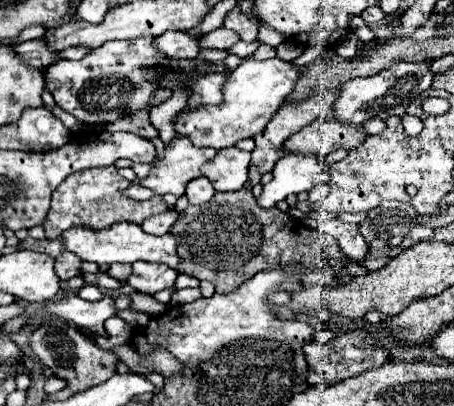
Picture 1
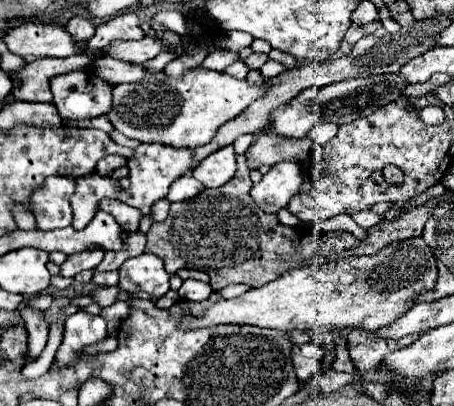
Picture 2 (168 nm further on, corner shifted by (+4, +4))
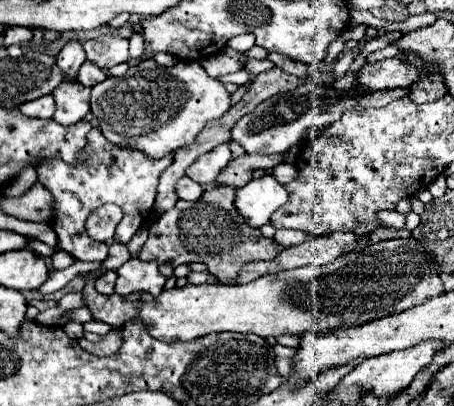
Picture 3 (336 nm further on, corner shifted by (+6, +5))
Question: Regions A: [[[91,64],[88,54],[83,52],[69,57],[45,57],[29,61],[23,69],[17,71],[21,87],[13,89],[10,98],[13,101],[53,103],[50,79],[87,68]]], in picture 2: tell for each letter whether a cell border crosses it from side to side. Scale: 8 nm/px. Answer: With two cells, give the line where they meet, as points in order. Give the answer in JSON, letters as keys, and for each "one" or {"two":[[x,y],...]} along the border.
{"A":"one"}

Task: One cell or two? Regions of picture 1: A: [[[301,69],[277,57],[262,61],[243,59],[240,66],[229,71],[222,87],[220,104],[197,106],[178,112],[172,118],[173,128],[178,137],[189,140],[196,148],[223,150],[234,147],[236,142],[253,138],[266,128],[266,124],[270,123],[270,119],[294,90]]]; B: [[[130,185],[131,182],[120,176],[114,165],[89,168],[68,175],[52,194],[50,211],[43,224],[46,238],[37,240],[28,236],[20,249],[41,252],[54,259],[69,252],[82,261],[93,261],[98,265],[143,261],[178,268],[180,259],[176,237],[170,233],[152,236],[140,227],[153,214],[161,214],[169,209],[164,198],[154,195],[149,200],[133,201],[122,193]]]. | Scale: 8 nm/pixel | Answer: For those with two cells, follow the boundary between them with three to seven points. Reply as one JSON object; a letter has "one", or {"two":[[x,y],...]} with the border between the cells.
{"A":"one","B":{"two":[[139,225],[129,221],[117,221],[105,227],[73,225],[58,237],[46,238]]}}

